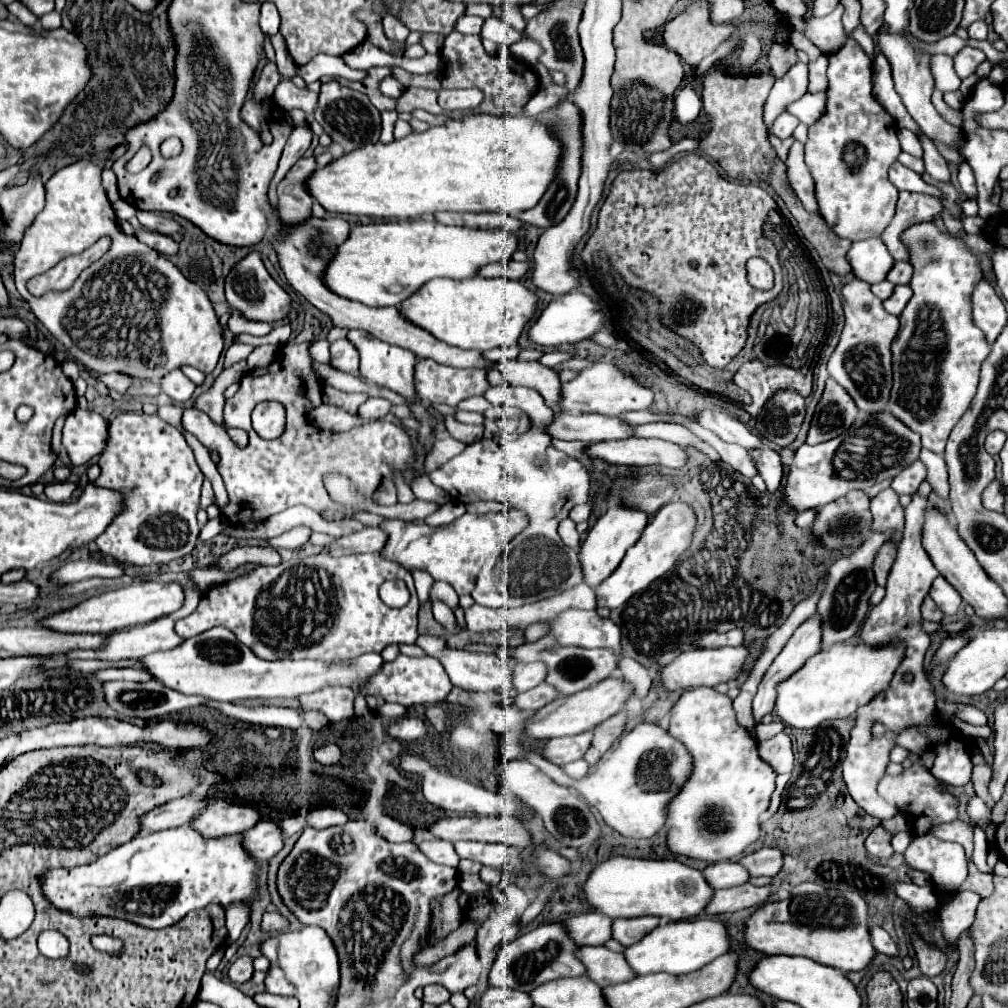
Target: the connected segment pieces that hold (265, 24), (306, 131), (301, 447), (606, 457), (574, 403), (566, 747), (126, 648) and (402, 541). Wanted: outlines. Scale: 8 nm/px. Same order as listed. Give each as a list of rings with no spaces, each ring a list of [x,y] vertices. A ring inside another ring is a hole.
[[[262,3],[262,9],[260,9],[260,29],[272,37],[278,33],[278,27],[280,27],[280,15],[278,15],[278,9],[272,5],[272,3]]]
[[[300,123],[300,125],[294,125],[290,137],[288,137],[288,143],[284,147],[284,153],[282,153],[282,159],[280,159],[280,165],[278,165],[278,171],[272,179],[272,185],[270,185],[270,203],[276,205],[276,185],[278,181],[286,175],[286,169],[290,169],[304,153],[306,149],[310,147],[310,141],[312,141],[312,131],[306,123]]]
[[[288,343],[280,349],[280,357],[274,363],[270,363],[268,367],[262,367],[262,369],[248,371],[240,381],[238,393],[232,399],[228,399],[224,405],[226,427],[244,427],[244,431],[248,433],[248,445],[246,447],[238,447],[230,439],[230,435],[226,435],[226,431],[222,427],[212,423],[212,429],[210,429],[210,418],[204,412],[198,409],[184,410],[182,427],[192,433],[206,449],[216,449],[220,455],[218,471],[226,483],[228,497],[230,497],[230,505],[222,511],[222,515],[232,525],[240,525],[246,521],[264,521],[270,515],[280,513],[292,505],[308,505],[314,511],[334,509],[334,503],[328,501],[328,493],[322,487],[322,473],[328,473],[328,471],[342,471],[342,473],[350,475],[358,483],[360,491],[364,495],[372,497],[372,493],[382,485],[382,481],[386,477],[390,477],[392,467],[396,467],[398,471],[410,469],[410,461],[412,461],[410,437],[406,435],[406,431],[402,427],[398,427],[394,423],[377,420],[358,426],[357,430],[343,433],[324,433],[324,431],[316,429],[314,425],[310,425],[306,419],[306,413],[312,407],[320,405],[320,397],[322,397],[322,387],[320,387],[320,383],[312,371],[312,359],[308,357],[308,343],[300,343],[300,345]],[[262,401],[286,401],[286,429],[278,439],[262,439],[250,425],[250,413]]]
[[[628,437],[626,441],[598,441],[598,445],[588,445],[586,455],[590,459],[602,459],[608,463],[618,463],[618,465],[664,465],[678,469],[686,463],[686,451],[674,443],[662,441],[662,439],[638,439],[638,437]]]
[[[598,363],[582,369],[572,381],[562,383],[558,407],[566,413],[600,413],[616,417],[626,411],[642,411],[652,403],[652,391],[640,387],[630,375],[622,373],[610,363]]]
[[[592,731],[574,735],[574,737],[550,739],[550,741],[546,741],[546,745],[542,749],[542,757],[546,757],[550,763],[564,765],[564,763],[582,759],[590,747],[590,741],[592,741]]]
[[[170,617],[156,619],[146,625],[138,625],[132,629],[122,629],[112,635],[106,635],[106,645],[102,649],[80,649],[78,659],[100,659],[100,661],[124,661],[136,659],[152,651],[172,649],[182,643],[182,637],[174,633],[174,621]]]
[[[516,509],[486,515],[464,513],[450,525],[440,527],[432,527],[428,523],[408,523],[400,519],[384,519],[378,527],[386,529],[388,539],[384,549],[380,549],[378,553],[390,557],[390,561],[398,561],[398,565],[406,569],[428,571],[436,581],[446,581],[448,585],[452,585],[458,595],[470,595],[484,559],[496,551],[498,543],[510,543],[526,527],[526,523],[526,515]]]

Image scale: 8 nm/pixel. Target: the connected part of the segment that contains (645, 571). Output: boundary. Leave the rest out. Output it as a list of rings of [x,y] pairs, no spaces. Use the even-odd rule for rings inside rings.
[[[668,503],[658,513],[654,513],[646,525],[642,537],[636,541],[634,547],[628,549],[626,557],[622,559],[622,565],[618,565],[618,569],[602,585],[596,587],[598,607],[618,609],[630,597],[634,597],[638,591],[646,589],[652,581],[660,579],[666,571],[670,571],[672,565],[676,563],[676,559],[690,545],[694,527],[696,527],[694,513],[686,503]]]

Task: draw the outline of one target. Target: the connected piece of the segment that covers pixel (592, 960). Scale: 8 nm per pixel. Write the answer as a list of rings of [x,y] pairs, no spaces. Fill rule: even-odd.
[[[580,947],[574,951],[574,955],[578,955],[578,961],[584,963],[586,977],[600,979],[596,981],[596,985],[600,987],[608,987],[620,981],[634,979],[634,973],[628,967],[622,953],[608,951],[606,947]]]

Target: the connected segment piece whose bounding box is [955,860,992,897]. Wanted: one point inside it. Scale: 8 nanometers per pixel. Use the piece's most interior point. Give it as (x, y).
(978, 882)

